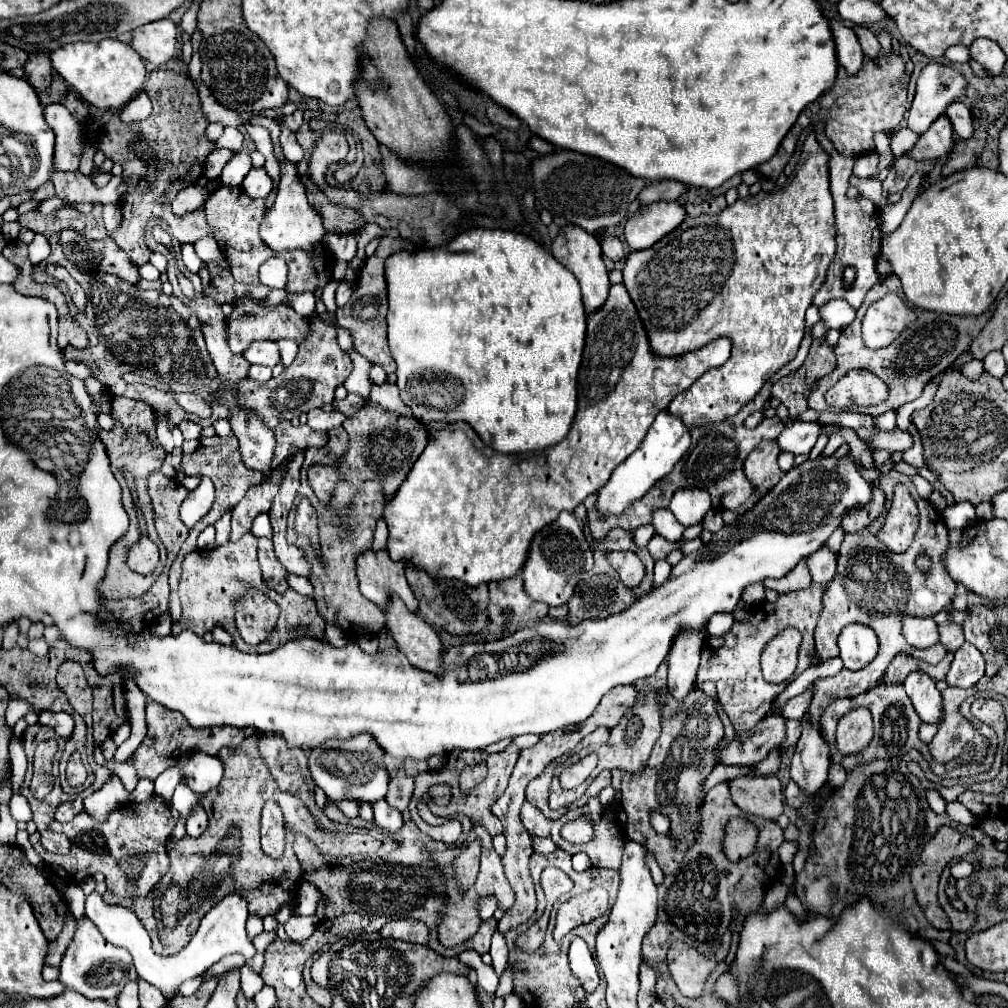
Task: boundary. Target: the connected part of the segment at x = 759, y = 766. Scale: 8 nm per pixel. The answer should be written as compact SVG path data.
M780 751L770 753L764 761L756 763L754 767L756 767L756 773L758 773L758 775L776 775L776 771L778 771L778 767L780 767Z

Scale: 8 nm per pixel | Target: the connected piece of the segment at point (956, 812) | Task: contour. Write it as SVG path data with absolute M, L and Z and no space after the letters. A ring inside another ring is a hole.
M958 800L947 804L946 814L954 823L966 826L973 826L976 824L976 816L970 813L970 811L968 811L968 809Z

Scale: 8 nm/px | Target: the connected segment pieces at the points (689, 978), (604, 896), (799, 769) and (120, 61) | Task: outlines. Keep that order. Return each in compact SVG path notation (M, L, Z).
M726 932L713 955L705 956L682 941L672 941L668 951L668 969L682 995L692 999L700 997L710 973L719 962L725 960L730 942L731 933Z
M594 887L594 889L584 892L582 895L576 895L576 897L568 899L558 909L554 939L560 941L578 923L590 923L598 915L604 915L607 910L608 893L602 887Z
M808 715L802 717L802 737L796 745L790 775L792 781L810 797L814 797L828 781L828 745L820 731L810 723Z
M102 39L100 43L70 43L50 53L52 67L62 79L80 93L84 101L98 109L122 109L142 89L146 67L142 57L118 39Z

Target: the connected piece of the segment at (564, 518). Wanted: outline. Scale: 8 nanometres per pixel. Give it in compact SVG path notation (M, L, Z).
M562 511L560 517L544 527L532 541L530 557L522 569L524 589L534 601L548 603L552 607L566 605L574 593L574 587L584 571L590 571L594 565L588 541L584 537L582 525L570 511Z

